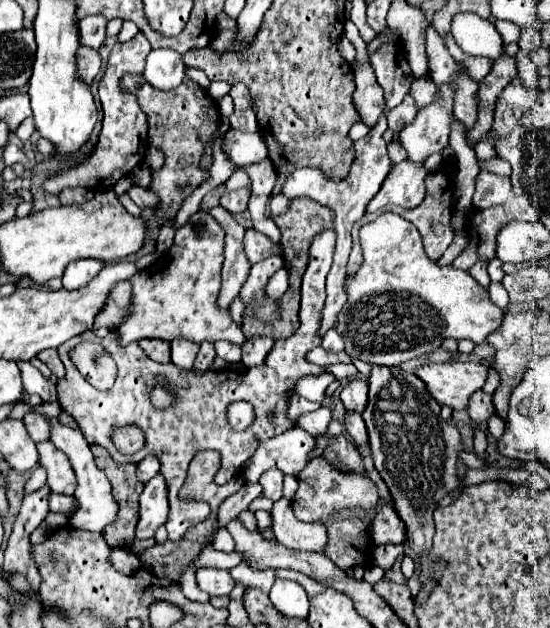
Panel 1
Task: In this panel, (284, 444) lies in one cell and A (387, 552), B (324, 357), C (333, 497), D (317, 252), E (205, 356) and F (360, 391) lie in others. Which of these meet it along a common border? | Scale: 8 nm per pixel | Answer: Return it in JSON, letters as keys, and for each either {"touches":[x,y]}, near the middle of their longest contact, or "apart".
{"A":"apart","B":"apart","C":{"touches":[302,468]},"D":{"touches":[258,446]},"E":"apart","F":"apart"}

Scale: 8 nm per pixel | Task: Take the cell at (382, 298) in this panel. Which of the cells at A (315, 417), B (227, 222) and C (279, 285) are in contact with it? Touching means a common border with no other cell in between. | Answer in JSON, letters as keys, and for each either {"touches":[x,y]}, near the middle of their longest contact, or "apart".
{"A":"apart","B":"apart","C":"apart"}

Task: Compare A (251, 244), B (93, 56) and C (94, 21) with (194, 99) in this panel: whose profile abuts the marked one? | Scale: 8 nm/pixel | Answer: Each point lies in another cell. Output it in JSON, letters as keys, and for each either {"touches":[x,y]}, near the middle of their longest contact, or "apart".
{"A":"apart","B":"apart","C":"apart"}

